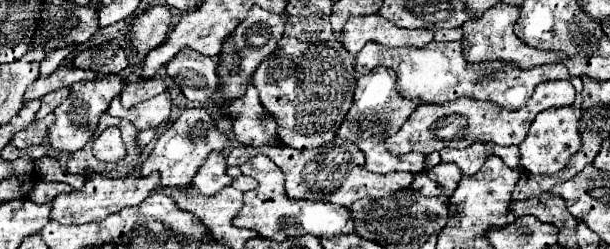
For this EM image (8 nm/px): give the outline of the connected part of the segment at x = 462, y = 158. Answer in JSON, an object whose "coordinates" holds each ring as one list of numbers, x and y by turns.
{"coordinates":[[472,143,470,147,466,149,442,149,440,151,442,155,442,161,446,163,456,163,458,167,462,167,462,173,464,175,474,175,486,161,488,157,488,149,486,149,486,143]]}

